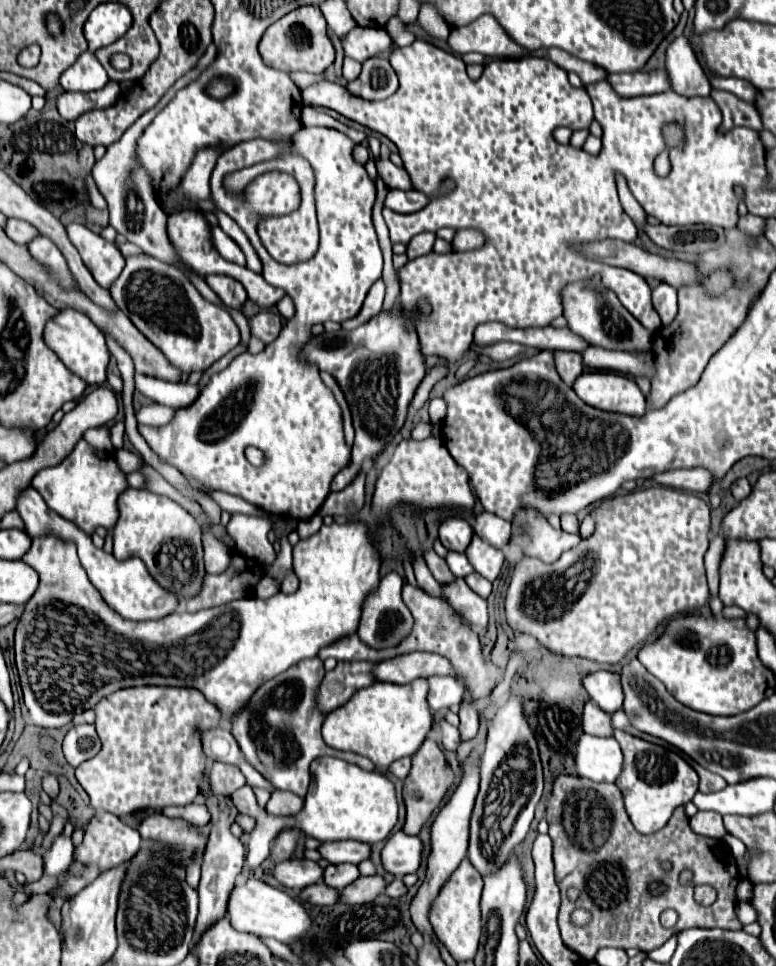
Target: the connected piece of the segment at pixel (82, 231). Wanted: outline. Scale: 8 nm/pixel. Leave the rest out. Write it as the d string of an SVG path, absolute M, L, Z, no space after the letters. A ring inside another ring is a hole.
M84 224L66 226L70 242L80 252L86 268L102 288L110 288L124 268L124 256L116 244L106 242L100 234L94 234Z

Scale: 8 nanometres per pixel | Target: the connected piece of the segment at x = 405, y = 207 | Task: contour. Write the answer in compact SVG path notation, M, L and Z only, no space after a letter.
M390 190L386 196L386 206L390 206L394 212L416 212L422 210L428 204L426 196L416 190Z

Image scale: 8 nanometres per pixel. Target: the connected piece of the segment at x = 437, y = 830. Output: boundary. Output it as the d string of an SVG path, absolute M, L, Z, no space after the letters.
M474 748L472 754L466 760L466 768L464 768L464 778L458 784L458 788L454 790L450 802L440 810L440 814L434 818L432 822L432 852L428 856L428 870L426 870L426 880L420 886L418 894L412 900L410 906L410 914L412 914L412 922L418 928L418 932L428 938L434 940L434 932L432 932L432 924L430 924L430 906L436 900L438 892L442 890L442 886L448 882L448 878L452 876L452 872L458 868L458 864L466 858L468 852L468 822L470 822L470 814L474 808L474 800L478 794L478 782L480 782L480 774L478 774L478 758L480 758L480 748Z

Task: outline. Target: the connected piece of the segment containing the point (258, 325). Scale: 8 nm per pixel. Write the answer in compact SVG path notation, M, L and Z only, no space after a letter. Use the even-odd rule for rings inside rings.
M258 312L248 318L250 322L250 332L254 338L262 340L264 344L270 344L278 338L278 332L282 328L280 316L274 312Z

